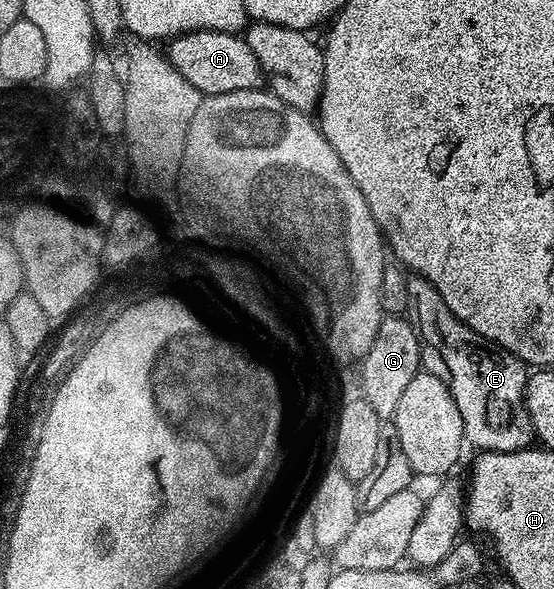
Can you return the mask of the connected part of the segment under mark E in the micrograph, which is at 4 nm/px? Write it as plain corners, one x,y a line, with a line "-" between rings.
422,276
408,277
410,313
419,331
421,366
437,376
449,388
461,412
463,437
476,446
476,451
517,452
526,450
536,441
535,429
523,403
523,386
527,383
529,367
526,362
501,348
490,338
473,332
459,321
445,304
441,292

